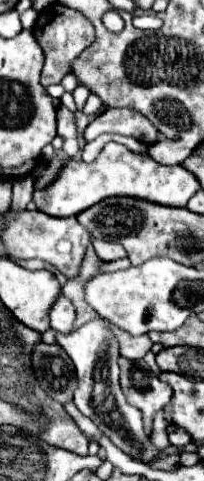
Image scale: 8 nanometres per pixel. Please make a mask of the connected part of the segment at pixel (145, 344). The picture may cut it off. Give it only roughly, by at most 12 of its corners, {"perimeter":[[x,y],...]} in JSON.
{"perimeter":[[116,326],[120,354],[130,360],[144,358],[152,340],[148,334],[130,336]]}

